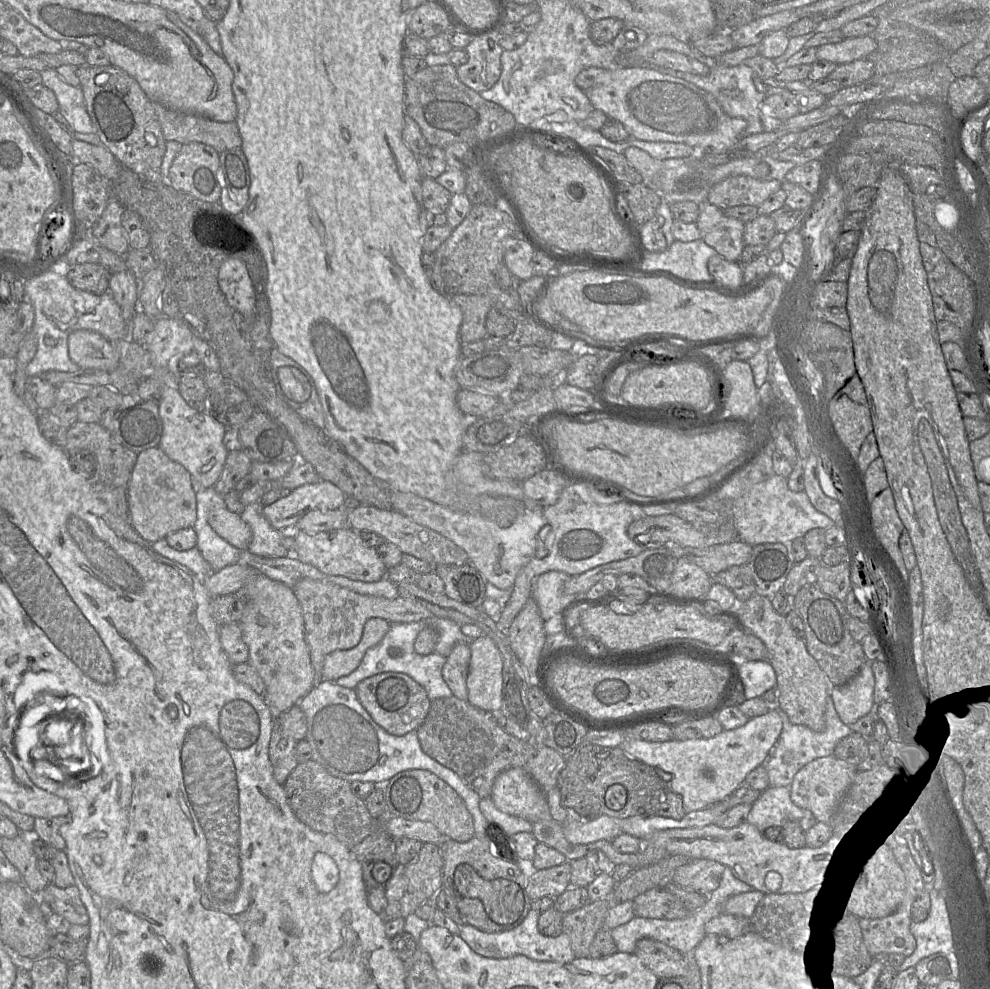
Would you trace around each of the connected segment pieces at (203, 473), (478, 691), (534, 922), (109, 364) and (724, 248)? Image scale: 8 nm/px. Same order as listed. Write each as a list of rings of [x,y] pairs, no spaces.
[[[174,385],[164,386],[158,401],[162,434],[158,447],[173,461],[181,464],[200,486],[214,487],[218,481],[229,451],[223,444],[226,427],[208,412],[191,408]]]
[[[483,635],[470,641],[467,675],[468,702],[484,711],[499,713],[502,703],[503,660],[495,642]]]
[[[531,909],[526,918],[516,928],[495,933],[485,933],[465,924],[460,927],[459,936],[477,954],[495,959],[510,958],[523,955],[536,961],[569,962],[576,958],[571,948],[569,937],[561,933],[556,937],[548,937],[538,930],[538,919],[541,912]]]
[[[89,330],[69,334],[68,355],[79,368],[113,371],[119,365],[114,343]]]
[[[706,201],[699,204],[699,216],[695,224],[701,239],[719,256],[729,262],[740,263],[744,248],[743,222],[726,216],[723,210]]]

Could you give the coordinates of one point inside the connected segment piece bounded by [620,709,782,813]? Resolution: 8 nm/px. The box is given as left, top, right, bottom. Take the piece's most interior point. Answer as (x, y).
(703, 772)

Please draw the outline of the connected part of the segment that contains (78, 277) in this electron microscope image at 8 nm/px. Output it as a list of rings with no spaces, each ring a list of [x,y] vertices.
[[[83,263],[70,267],[67,273],[68,282],[75,288],[95,295],[104,294],[109,290],[111,273],[102,265]]]

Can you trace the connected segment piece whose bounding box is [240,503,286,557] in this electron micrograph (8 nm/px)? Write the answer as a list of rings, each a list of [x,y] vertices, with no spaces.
[[[260,503],[245,506],[240,517],[249,525],[252,532],[247,551],[261,557],[286,556],[286,550],[282,543],[284,532],[271,526],[262,512]]]

